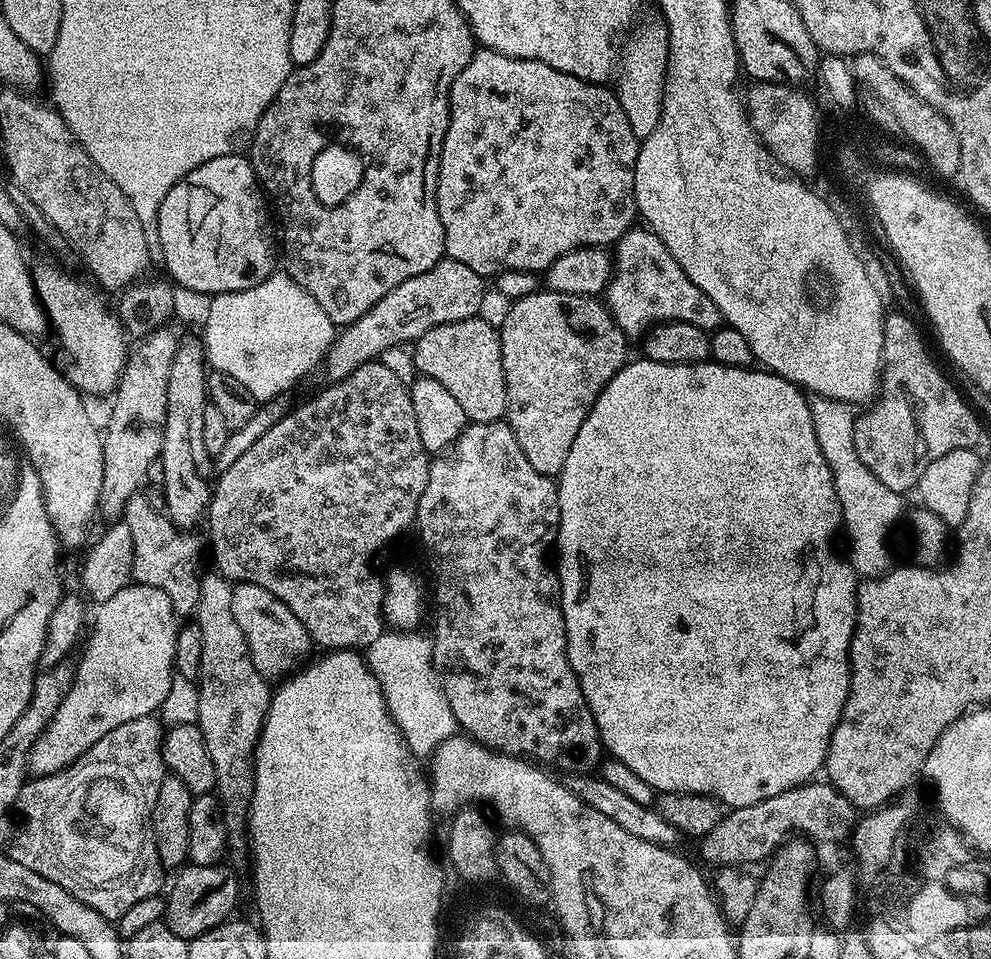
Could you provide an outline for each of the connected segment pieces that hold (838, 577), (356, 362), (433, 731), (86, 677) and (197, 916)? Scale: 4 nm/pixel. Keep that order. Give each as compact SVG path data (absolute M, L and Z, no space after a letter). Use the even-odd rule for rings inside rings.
M639 358L639 359L640 359L640 360L636 360L636 361L634 361L634 360L635 360L635 359L633 359L633 360L632 360L632 361L631 361L631 362L628 362L628 363L625 363L625 365L624 365L624 367L623 367L623 368L621 368L621 370L620 370L620 372L619 372L619 374L618 374L618 375L617 375L617 376L616 376L616 377L615 377L615 378L614 378L614 379L612 379L612 380L611 380L611 382L610 382L610 383L608 383L608 385L606 385L606 386L605 386L605 388L604 388L604 389L603 389L603 390L601 390L601 392L600 392L600 397L599 397L599 398L598 398L598 399L596 399L596 401L595 401L595 402L594 402L594 406L593 406L593 407L592 407L592 409L591 409L591 410L590 410L590 414L589 414L589 415L588 415L588 417L587 417L587 418L586 418L586 422L582 422L582 430L578 430L578 438L574 438L574 446L570 446L570 455L568 455L568 457L567 457L567 458L566 458L566 466L562 466L562 470L561 470L561 471L560 471L560 474L559 474L559 477L558 477L558 483L557 483L557 486L556 486L556 489L557 489L557 490L558 490L558 506L559 506L559 507L560 507L560 529L559 529L559 530L558 530L558 534L557 534L557 535L556 535L556 547L555 547L555 549L554 549L554 556L555 556L555 559L556 559L556 560L557 560L557 561L558 561L558 571L559 571L559 574L560 574L560 605L561 605L561 606L562 606L562 614L563 614L563 615L564 615L564 621L565 621L565 622L566 622L566 646L567 646L567 647L568 647L568 657L569 657L569 658L570 658L570 666L571 666L571 667L572 667L572 669L573 669L573 670L574 670L574 674L575 674L575 675L576 675L576 677L577 677L577 678L578 678L578 682L579 682L579 683L580 683L580 685L581 685L581 686L582 686L582 694L583 694L583 695L584 695L584 697L585 697L585 698L586 698L586 702L587 702L587 703L588 703L588 705L589 705L589 706L590 706L590 714L594 714L594 722L595 722L595 723L596 723L596 725L597 725L597 726L598 726L598 734L599 734L599 735L600 735L600 742L601 742L601 745L603 745L603 747L604 747L604 748L605 748L605 749L606 749L606 752L607 752L607 755L608 755L608 756L609 756L609 757L611 757L611 759L613 759L613 760L620 760L620 761L621 761L621 762L622 762L622 763L624 763L624 764L625 764L625 765L626 765L626 766L628 766L628 767L629 767L629 768L630 768L630 770L632 770L632 771L633 771L633 772L634 772L634 774L636 774L636 775L637 775L637 776L639 776L639 778L642 778L642 780L643 780L643 781L644 781L644 782L646 782L646 783L648 783L648 784L649 784L649 786L650 786L650 787L652 787L652 788L653 788L653 789L655 789L655 791L656 791L656 792L657 792L657 793L662 793L662 792L685 792L685 793L686 793L686 794L702 794L702 795L703 795L703 796L709 796L709 797L710 797L710 798L714 798L714 799L715 799L715 800L719 800L719 801L720 801L720 803L721 803L721 805L723 805L723 807L724 807L724 808L725 808L725 809L728 809L728 810L731 810L731 809L733 809L733 808L741 808L741 807L742 807L742 806L754 806L754 802L766 802L766 798L774 798L774 797L775 797L775 796L777 796L777 795L778 795L778 794L782 794L782 793L783 793L783 792L785 792L785 791L786 791L786 790L790 790L790 789L791 789L791 788L796 788L796 787L798 787L798 786L799 786L799 785L800 785L800 784L807 784L807 783L809 783L809 781L811 781L811 780L812 780L812 779L813 779L813 777L815 777L815 776L812 776L812 775L814 775L814 774L815 774L815 772L816 772L816 771L817 771L817 772L818 772L818 773L819 773L819 772L820 772L820 771L821 771L821 769L823 769L823 766L824 766L824 759L825 759L825 758L826 758L826 754L827 754L827 753L828 753L828 747L829 747L829 746L830 746L830 738L831 738L831 737L832 737L832 735L833 735L833 734L834 734L834 726L838 726L838 722L839 722L839 721L840 721L840 715L841 715L841 714L842 714L842 710L843 710L843 709L844 709L844 707L845 707L845 706L846 706L846 698L847 698L847 697L848 697L848 695L849 695L849 694L850 694L850 678L851 678L851 677L852 677L852 667L851 667L851 666L850 666L850 658L849 658L849 657L848 657L848 655L849 655L849 654L850 654L850 646L851 646L851 645L852 645L852 635L853 635L853 634L854 634L854 630L855 630L855 629L856 629L856 590L857 590L857 587L858 587L858 577L857 577L857 575L856 575L856 571L854 571L854 570L853 570L853 569L852 569L852 565L851 565L851 564L849 564L849 562L848 562L848 557L847 557L847 555L845 555L845 553L844 553L844 552L843 552L843 551L841 551L841 553L840 553L840 552L839 552L839 550L838 550L838 549L836 549L836 540L835 540L835 536L836 536L836 532L837 532L837 536L838 536L838 533L839 533L839 532L840 532L840 531L841 531L841 528L842 528L842 525L843 525L843 522L844 522L844 518L843 518L843 516L842 516L842 506L841 506L841 505L840 505L840 502L839 502L839 500L838 500L838 490L837 490L837 489L836 489L836 486L835 486L835 484L834 484L834 474L830 474L830 466L829 466L829 465L828 465L828 463L827 463L827 462L826 462L826 458L824 458L824 457L823 457L823 456L822 456L822 446L818 446L818 437L817 437L817 435L815 435L815 434L814 434L814 418L813 418L813 417L812 417L812 405L811 405L811 403L810 403L810 400L809 400L809 397L808 397L808 396L807 396L807 395L805 395L805 393L804 393L804 392L803 392L803 391L801 391L801 389L799 389L799 388L797 388L797 387L796 387L796 385L794 385L794 384L791 384L791 382L790 382L790 381L789 381L789 380L787 380L787 379L786 379L786 378L782 378L782 377L781 377L781 376L777 376L777 375L776 375L776 373L774 373L774 372L769 372L769 371L767 371L767 370L757 370L757 369L756 369L756 368L755 368L755 367L752 367L752 366L737 366L737 365L734 365L734 364L717 364L717 363L715 363L715 362L705 362L705 363L702 363L702 364L663 364L663 363L662 363L662 362L654 362L654 361L653 361L653 360L650 360L650 359L647 359L647 358Z
M447 258L439 260L434 266L430 266L430 270L426 270L414 278L406 278L406 282L402 282L402 286L394 286L394 290L390 290L390 294L386 294L386 298L382 298L382 302L378 302L366 314L362 314L362 318L339 329L338 335L333 339L332 345L329 346L328 353L324 355L322 361L325 381L335 382L354 374L354 370L358 370L358 366L383 357L391 347L411 345L419 336L426 334L426 330L434 330L434 326L479 317L485 291L485 277L470 270L470 266L462 266L462 262Z
M385 630L366 650L366 659L386 700L388 712L400 727L408 749L417 758L431 757L436 748L457 735L458 725L444 697L432 661L432 641L420 630Z
M133 582L97 608L100 609L96 612L96 621L90 624L92 634L89 638L87 635L84 653L83 648L79 653L80 665L75 665L70 690L62 698L54 718L50 718L46 730L34 742L28 755L28 772L33 777L61 772L79 756L86 754L94 742L106 738L110 730L118 730L118 726L134 722L134 718L146 718L159 713L162 702L166 702L166 693L170 691L174 675L174 646L178 631L178 617L174 606L170 606L170 598L166 598L166 594L154 586Z
M189 863L173 875L177 875L173 880L171 877L164 901L163 923L167 924L170 930L174 930L178 938L193 940L198 934L224 923L235 913L232 911L240 900L240 884L236 881L235 874L224 867L223 863L210 866Z

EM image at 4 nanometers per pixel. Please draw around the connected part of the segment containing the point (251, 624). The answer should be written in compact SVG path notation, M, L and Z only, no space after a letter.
M237 583L232 590L232 605L238 626L242 626L242 634L246 634L254 666L265 678L287 677L309 659L308 651L313 651L314 645L306 626L302 626L302 622L298 622L292 611L270 594L270 590L257 584Z

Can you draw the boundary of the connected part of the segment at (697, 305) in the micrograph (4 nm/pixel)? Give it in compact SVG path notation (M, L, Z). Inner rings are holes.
M633 226L614 245L614 271L606 289L606 303L614 322L629 338L643 337L655 324L667 320L690 322L705 330L721 327L718 306L686 278L686 270L674 262L662 238L647 226Z

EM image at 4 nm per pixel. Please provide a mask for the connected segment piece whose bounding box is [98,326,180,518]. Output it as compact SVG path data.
M165 326L152 332L150 335L143 337L133 350L129 353L127 365L124 367L124 373L120 376L120 385L116 388L112 400L112 417L108 420L108 429L105 427L102 432L102 439L104 441L104 465L102 466L102 490L98 494L98 513L101 517L116 516L112 518L123 517L126 510L126 502L130 502L130 498L137 495L141 491L140 483L143 485L148 479L148 471L150 470L150 462L160 459L160 451L162 450L162 442L164 441L164 431L166 430L166 385L170 383L170 365L174 360L174 354L177 353L177 346L179 344L179 335L175 335L171 327Z

